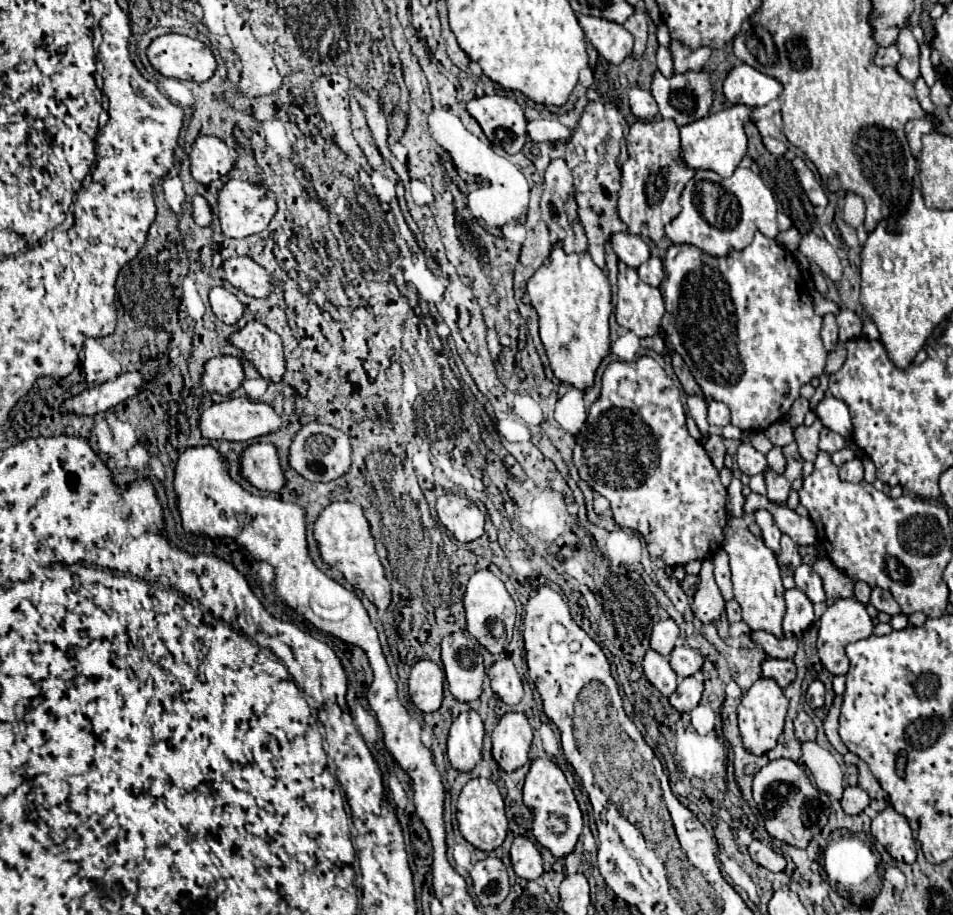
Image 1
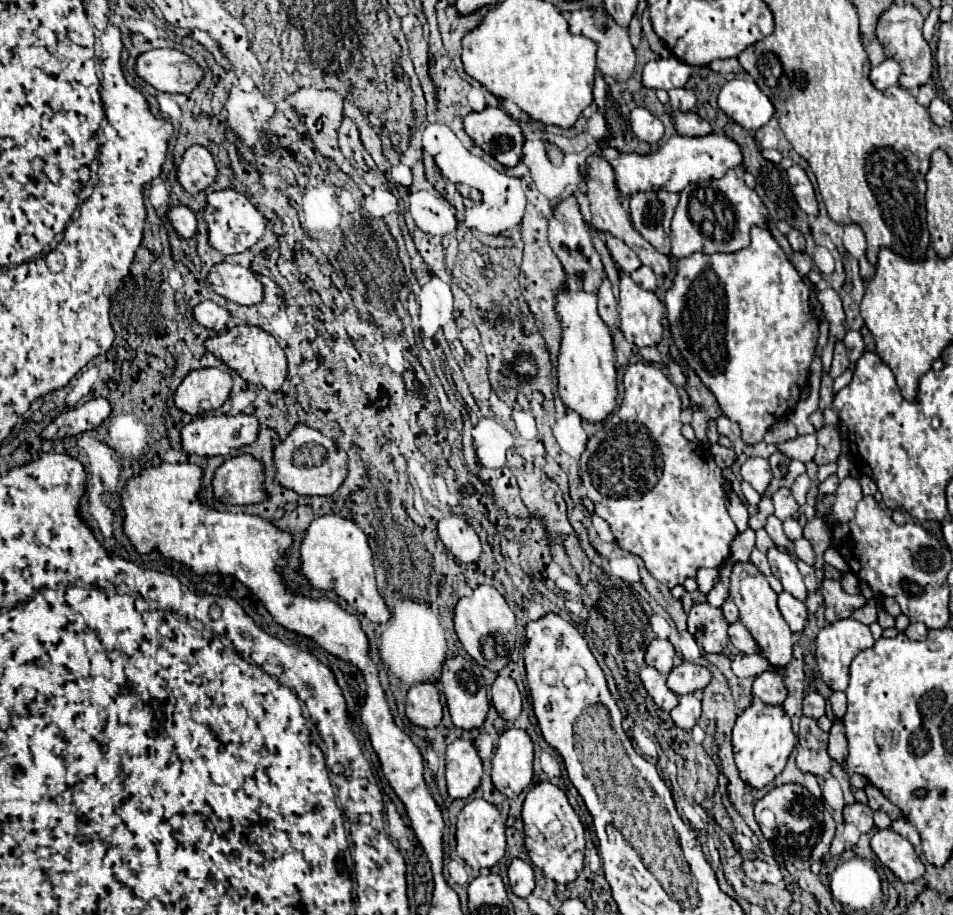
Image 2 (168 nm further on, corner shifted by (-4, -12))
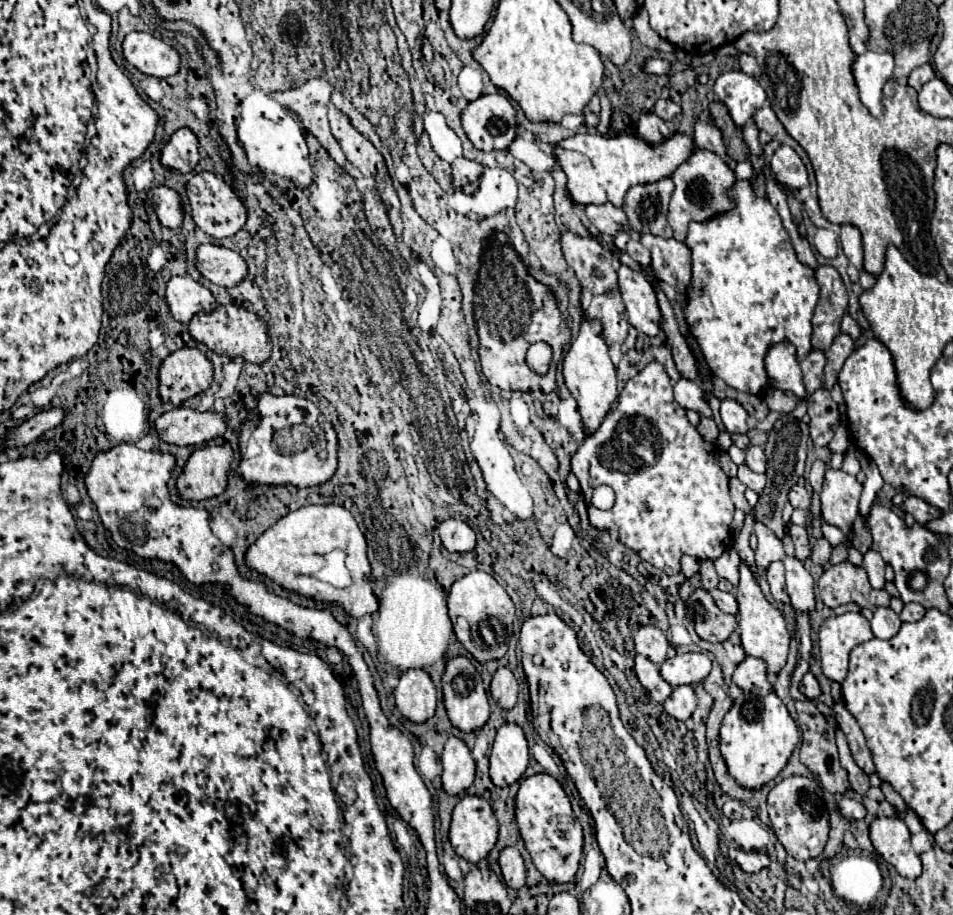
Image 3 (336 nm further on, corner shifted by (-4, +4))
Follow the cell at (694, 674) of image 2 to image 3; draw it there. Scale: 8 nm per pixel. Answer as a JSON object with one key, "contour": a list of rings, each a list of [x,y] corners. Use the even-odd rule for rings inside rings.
{"contour":[[[679,652],[661,664],[661,676],[671,686],[701,682],[711,672],[711,660],[697,652]]]}

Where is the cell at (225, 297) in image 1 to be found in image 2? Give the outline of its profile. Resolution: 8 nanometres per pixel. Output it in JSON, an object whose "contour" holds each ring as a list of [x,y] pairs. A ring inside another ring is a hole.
{"contour":[[[203,300],[199,302],[195,308],[193,308],[193,320],[207,328],[207,330],[215,330],[215,332],[223,332],[227,328],[227,322],[229,322],[231,314],[217,306],[215,302],[209,302],[209,300]]]}

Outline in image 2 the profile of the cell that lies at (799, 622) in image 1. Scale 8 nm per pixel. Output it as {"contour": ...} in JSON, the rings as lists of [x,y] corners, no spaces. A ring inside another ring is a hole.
{"contour":[[[781,592],[777,596],[777,606],[779,612],[783,614],[785,622],[789,624],[789,628],[793,632],[801,632],[805,628],[805,620],[807,620],[807,608],[803,602],[795,600],[789,592]]]}

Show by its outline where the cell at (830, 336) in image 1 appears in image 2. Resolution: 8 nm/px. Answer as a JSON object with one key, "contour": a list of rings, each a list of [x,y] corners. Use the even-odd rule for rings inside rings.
{"contour":[[[835,342],[835,356],[833,356],[833,364],[831,364],[831,378],[841,376],[845,370],[849,368],[849,360],[847,360],[847,350],[843,346],[843,342]]]}

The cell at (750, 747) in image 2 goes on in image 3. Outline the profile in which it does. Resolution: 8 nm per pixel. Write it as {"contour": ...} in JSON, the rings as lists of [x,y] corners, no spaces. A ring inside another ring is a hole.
{"contour":[[[775,692],[763,698],[749,694],[737,700],[721,724],[721,754],[729,774],[743,788],[761,788],[773,780],[787,764],[797,742],[799,728]]]}

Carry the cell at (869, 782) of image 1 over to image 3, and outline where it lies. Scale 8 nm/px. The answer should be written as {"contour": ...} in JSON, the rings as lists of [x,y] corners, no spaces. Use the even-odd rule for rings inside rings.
{"contour":[[[883,782],[881,784],[881,790],[883,790],[883,794],[885,794],[885,800],[889,802],[889,804],[893,804],[899,812],[905,812],[905,808],[907,808],[907,804],[903,802],[903,798],[895,792],[895,788],[889,784],[889,782]]]}

